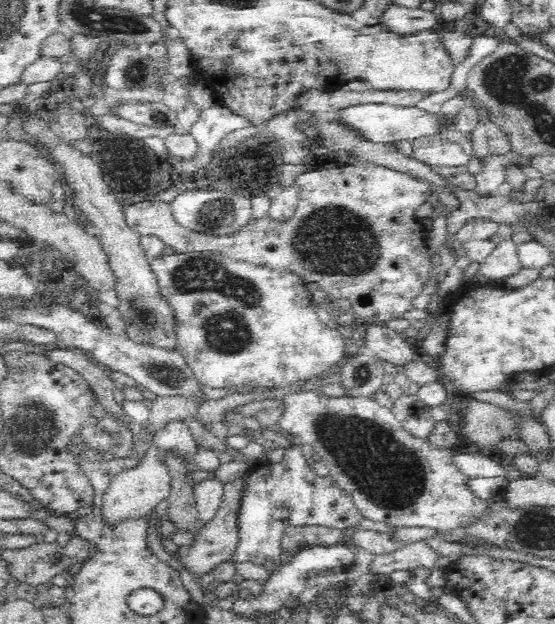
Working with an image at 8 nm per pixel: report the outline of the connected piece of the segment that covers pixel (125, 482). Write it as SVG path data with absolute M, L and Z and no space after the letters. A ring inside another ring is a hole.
M150 447L142 461L111 479L102 505L102 518L106 518L106 521L148 516L164 499L168 499L172 491L172 478L167 465L160 463L156 450L155 447Z

